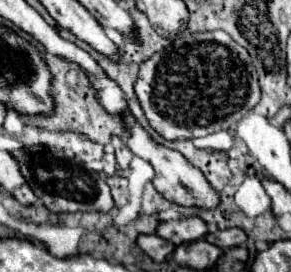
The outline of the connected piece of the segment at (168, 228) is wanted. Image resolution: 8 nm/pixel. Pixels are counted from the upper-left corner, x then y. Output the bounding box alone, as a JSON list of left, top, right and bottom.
[157,217,207,245]

